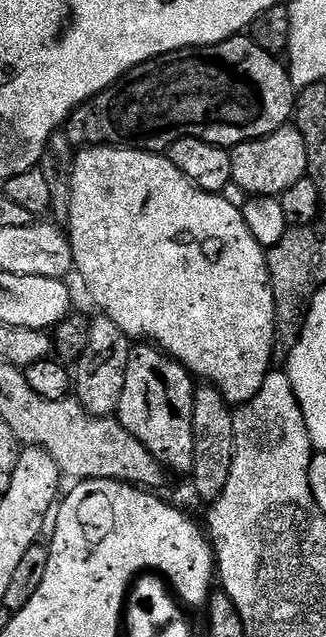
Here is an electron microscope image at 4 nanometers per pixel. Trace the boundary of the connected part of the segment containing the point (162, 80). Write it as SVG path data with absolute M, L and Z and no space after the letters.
M242 34L218 44L209 44L206 48L170 52L156 62L134 68L128 76L79 105L67 121L67 135L74 146L124 146L158 154L164 153L184 136L194 136L232 150L237 144L258 140L286 127L294 116L295 89L288 67L278 57L262 50L252 35Z

